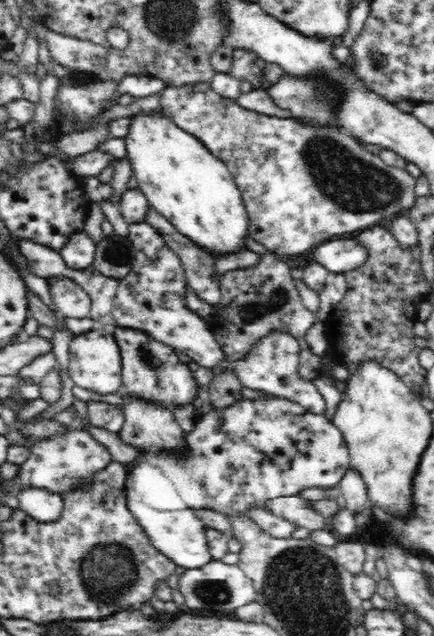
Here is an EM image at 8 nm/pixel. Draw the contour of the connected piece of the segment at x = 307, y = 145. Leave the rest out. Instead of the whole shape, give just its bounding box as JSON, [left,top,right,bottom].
[161,82,417,255]

